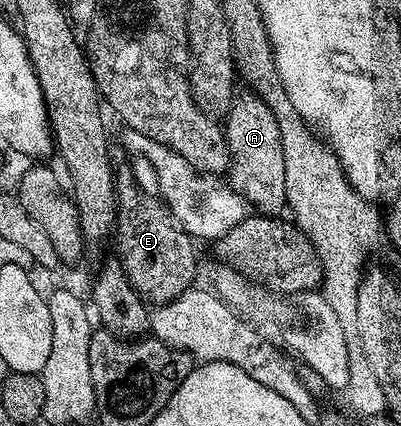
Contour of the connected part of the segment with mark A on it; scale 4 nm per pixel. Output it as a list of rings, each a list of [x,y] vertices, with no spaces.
[[[252,92],[238,93],[229,106],[229,113],[224,115],[223,129],[225,142],[229,146],[229,169],[227,181],[239,196],[243,196],[250,207],[253,206],[258,215],[277,216],[286,209],[285,201],[285,169],[283,168],[283,140],[279,132],[279,120],[275,120],[275,112],[263,104],[258,94]]]

